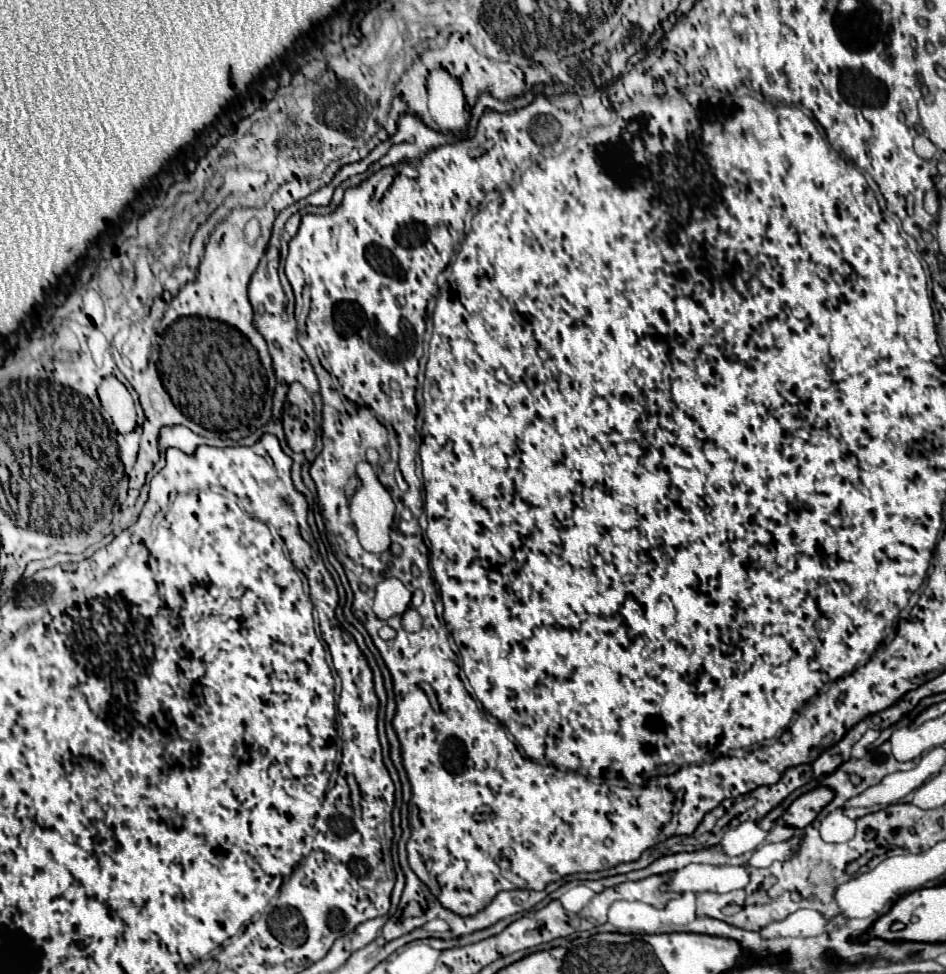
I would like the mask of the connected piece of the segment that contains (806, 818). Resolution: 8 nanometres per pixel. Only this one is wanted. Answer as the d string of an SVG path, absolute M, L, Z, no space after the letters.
M817 786L815 790L799 796L789 810L783 814L783 822L787 826L795 826L795 828L805 828L809 826L817 814L833 800L835 792L829 786Z

